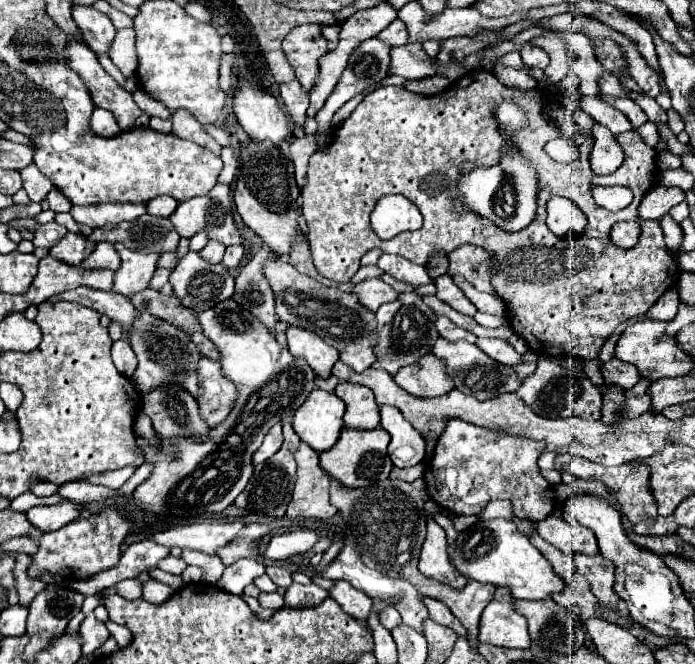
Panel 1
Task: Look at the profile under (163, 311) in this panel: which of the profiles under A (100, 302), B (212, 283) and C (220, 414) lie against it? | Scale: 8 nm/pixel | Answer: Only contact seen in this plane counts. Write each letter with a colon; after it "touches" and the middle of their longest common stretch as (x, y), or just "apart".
A: touches (132, 304)
B: touches (183, 304)
C: touches (211, 358)

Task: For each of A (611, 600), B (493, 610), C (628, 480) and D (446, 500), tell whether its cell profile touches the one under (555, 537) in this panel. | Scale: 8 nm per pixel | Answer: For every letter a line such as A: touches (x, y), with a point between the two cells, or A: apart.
A: touches (585, 554)
B: apart
C: apart
D: touches (543, 518)

